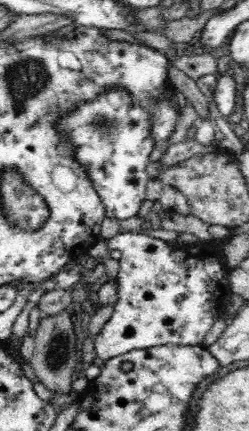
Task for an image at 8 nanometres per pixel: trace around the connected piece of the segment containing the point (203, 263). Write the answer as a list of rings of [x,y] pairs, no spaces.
[[[217,225],[208,229],[211,236],[208,242],[198,241],[188,246],[169,246],[169,242],[139,234],[138,231],[119,232],[105,239],[107,247],[121,250],[122,256],[119,259],[118,298],[114,303],[114,311],[94,339],[97,356],[106,361],[131,350],[148,350],[160,345],[201,345],[213,323],[224,313],[226,300],[232,294],[230,269],[221,255],[223,243],[232,236],[229,232],[231,229]]]

